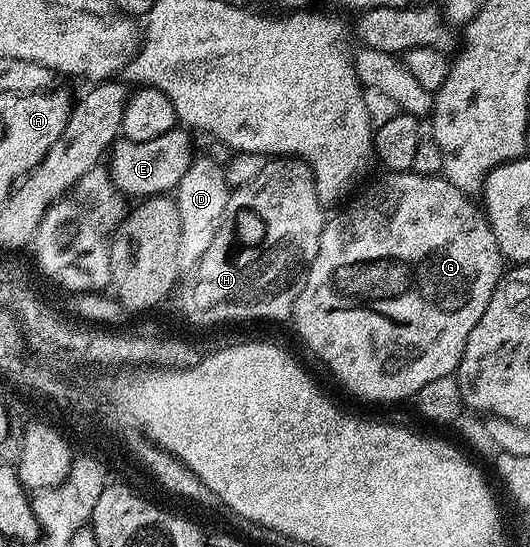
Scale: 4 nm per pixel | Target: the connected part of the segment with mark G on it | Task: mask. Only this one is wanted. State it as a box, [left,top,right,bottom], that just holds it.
[291,172,503,402]

